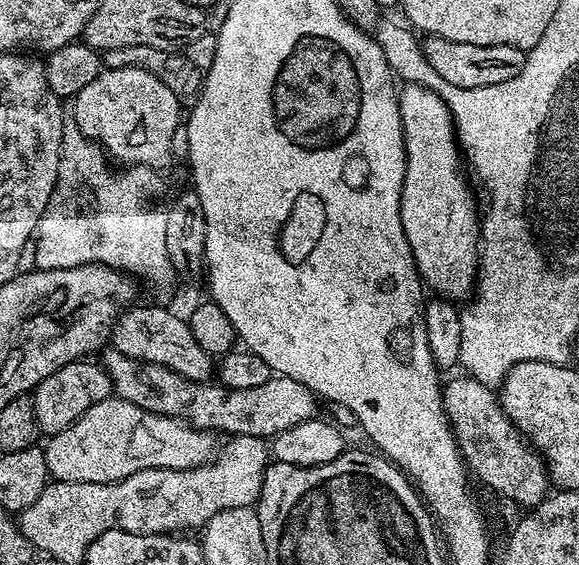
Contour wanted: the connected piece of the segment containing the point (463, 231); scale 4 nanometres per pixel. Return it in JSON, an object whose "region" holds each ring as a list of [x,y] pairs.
{"region":[[[407,83],[399,93],[399,110],[403,124],[403,138],[407,152],[405,179],[401,191],[401,227],[409,247],[413,251],[415,266],[423,284],[432,294],[440,298],[462,302],[461,299],[472,296],[477,280],[477,250],[479,248],[480,214],[475,214],[475,201],[471,198],[471,189],[467,186],[467,177],[463,174],[465,161],[461,156],[461,146],[455,132],[455,121],[447,110],[447,105],[439,98],[438,93],[424,85]]]}

